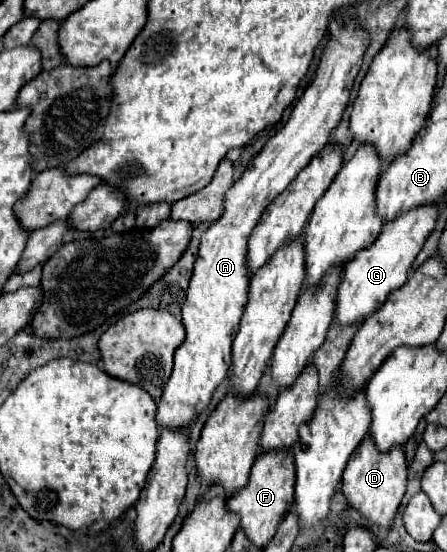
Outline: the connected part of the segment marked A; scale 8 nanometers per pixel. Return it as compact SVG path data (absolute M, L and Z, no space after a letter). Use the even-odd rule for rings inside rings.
M354 20L350 24L330 26L330 40L322 50L320 64L298 104L294 106L290 120L280 132L268 138L264 148L250 160L242 178L234 182L224 196L224 214L202 234L186 302L182 306L186 340L174 354L174 370L158 402L156 420L160 430L176 430L192 424L208 406L216 386L226 378L230 368L232 340L238 330L242 310L248 302L248 238L266 206L280 192L284 192L298 172L308 166L310 158L322 152L330 142L330 134L342 120L344 108L350 100L350 90L362 66L368 44L368 32Z

